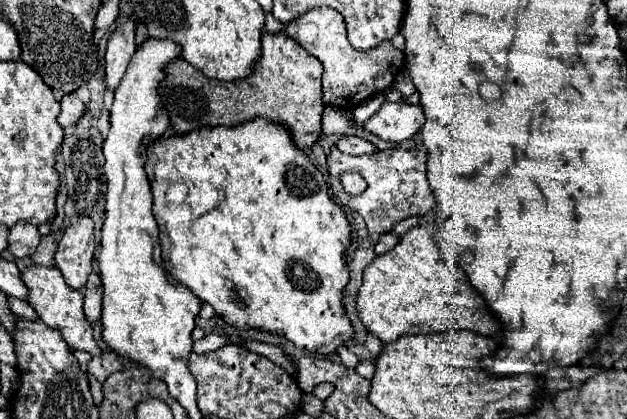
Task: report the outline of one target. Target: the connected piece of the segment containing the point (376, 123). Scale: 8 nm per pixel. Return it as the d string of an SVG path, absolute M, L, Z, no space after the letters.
M384 101L382 107L362 125L368 133L386 141L404 141L418 133L424 125L424 111L420 105L406 101Z

